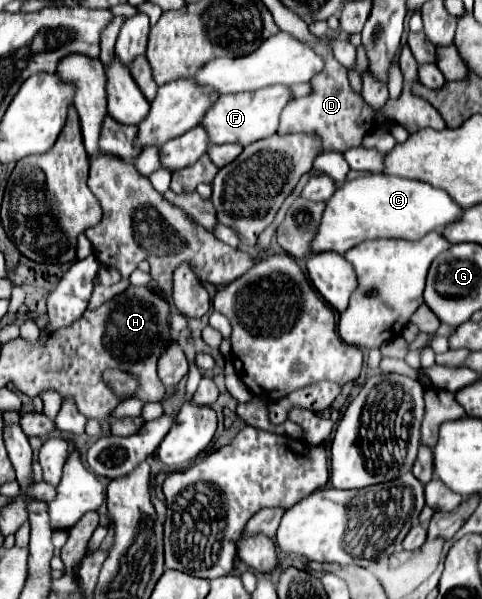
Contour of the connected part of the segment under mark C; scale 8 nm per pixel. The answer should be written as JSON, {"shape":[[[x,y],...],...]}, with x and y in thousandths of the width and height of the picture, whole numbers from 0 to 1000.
{"shape":[[[753,292],[720,302],[674,339],[662,386],[645,402],[645,422],[716,422],[761,399],[844,399],[869,402],[890,386],[915,389],[923,376],[948,369],[961,349],[919,319],[878,302],[815,292]]]}

